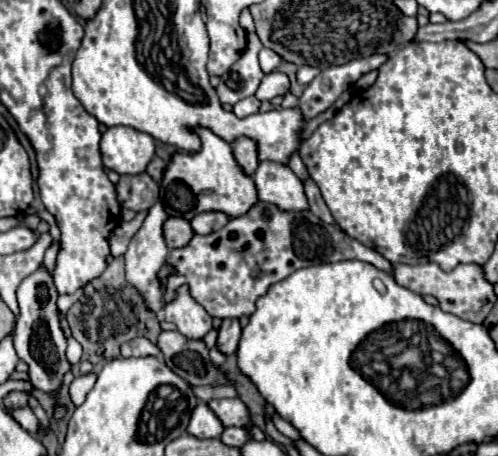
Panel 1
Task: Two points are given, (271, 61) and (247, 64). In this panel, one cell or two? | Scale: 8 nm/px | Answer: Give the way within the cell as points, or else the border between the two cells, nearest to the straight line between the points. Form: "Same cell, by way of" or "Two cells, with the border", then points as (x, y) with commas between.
Two cells, with the border (262, 47), (261, 51), (259, 52), (258, 59), (260, 62), (260, 67), (262, 68), (262, 71), (264, 71), (265, 74)

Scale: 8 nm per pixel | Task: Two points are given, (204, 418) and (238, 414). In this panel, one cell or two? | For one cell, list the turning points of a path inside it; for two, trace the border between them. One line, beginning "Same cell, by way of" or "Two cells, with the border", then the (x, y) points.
Two cells, with the border (207, 403), (208, 407), (212, 409), (214, 415), (216, 415), (216, 417), (220, 419), (222, 425), (225, 428)

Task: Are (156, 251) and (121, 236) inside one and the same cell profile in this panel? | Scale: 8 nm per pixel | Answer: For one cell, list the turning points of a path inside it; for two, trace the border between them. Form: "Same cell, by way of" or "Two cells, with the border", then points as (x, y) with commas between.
Two cells, with the border (123, 257), (124, 253), (128, 251), (128, 245), (130, 245), (132, 237), (136, 235), (144, 222), (145, 216), (148, 215), (148, 210)

